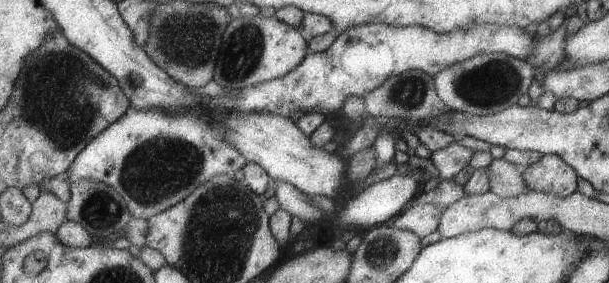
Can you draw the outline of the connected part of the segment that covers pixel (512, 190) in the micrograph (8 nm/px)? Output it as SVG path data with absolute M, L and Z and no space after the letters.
M502 157L492 159L485 168L489 179L489 190L497 196L516 197L528 191L525 189L519 165L510 163Z

